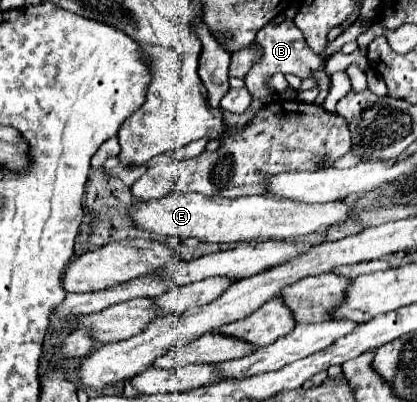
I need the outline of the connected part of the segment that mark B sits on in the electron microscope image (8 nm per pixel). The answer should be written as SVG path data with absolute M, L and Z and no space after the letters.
M285 19L283 23L275 25L275 23L267 23L255 37L255 45L261 49L261 55L255 59L253 67L249 69L249 73L243 77L245 81L245 87L249 89L251 97L253 99L267 99L267 97L275 97L275 91L267 85L269 79L275 75L275 73L293 73L297 77L309 77L315 73L317 77L317 85L321 87L321 93L319 93L319 99L315 99L315 103L323 103L325 95L327 95L327 89L329 89L329 77L325 75L325 71L321 71L321 65L323 65L323 57L321 55L315 55L309 45L305 43L305 37L303 33L295 27L295 23L291 19Z

